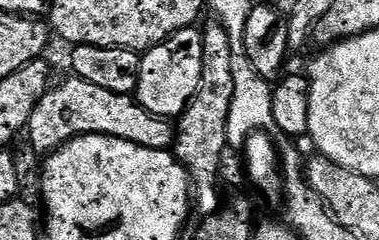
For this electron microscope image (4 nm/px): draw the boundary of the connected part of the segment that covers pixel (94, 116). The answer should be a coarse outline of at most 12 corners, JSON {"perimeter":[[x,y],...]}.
{"perimeter":[[74,77],[48,89],[27,123],[30,150],[108,135],[158,151],[172,120],[131,95]]}

